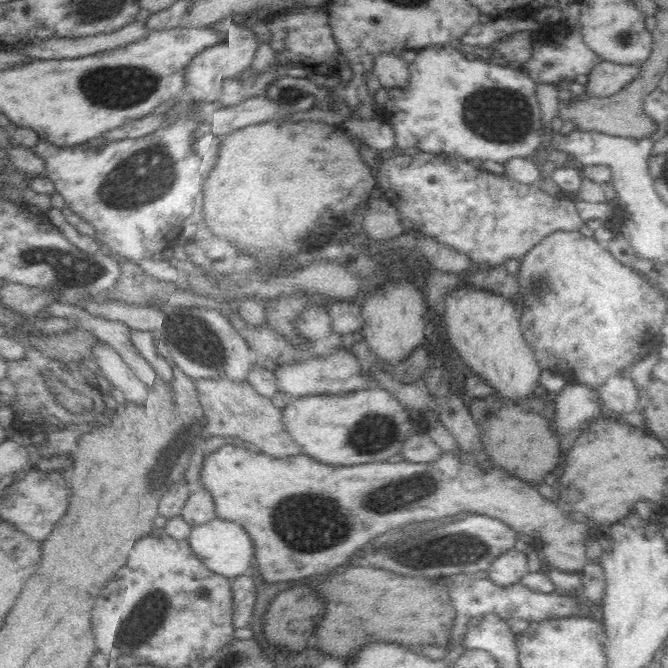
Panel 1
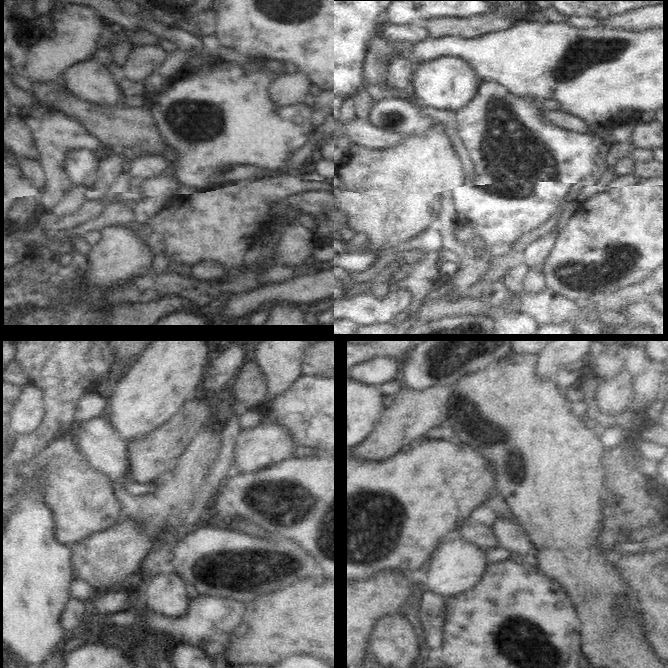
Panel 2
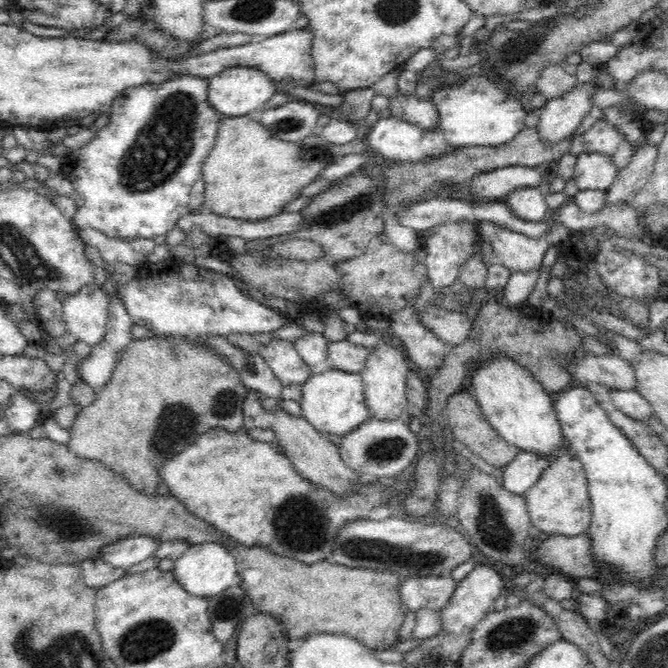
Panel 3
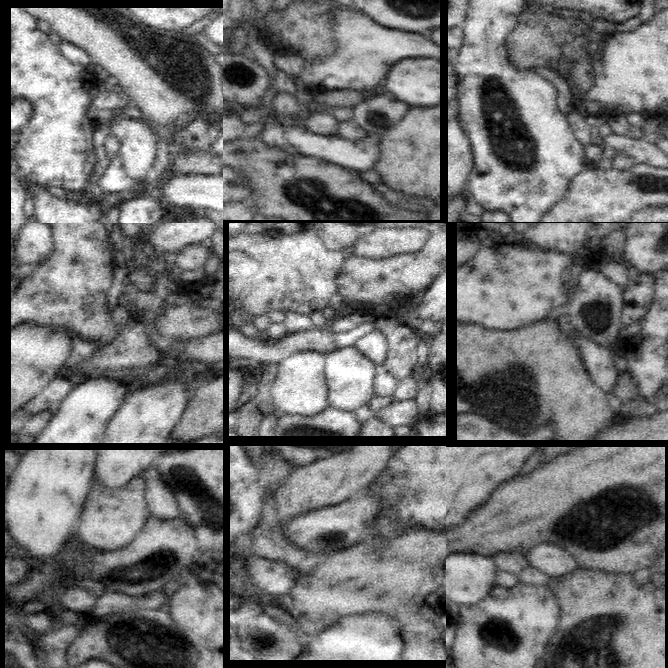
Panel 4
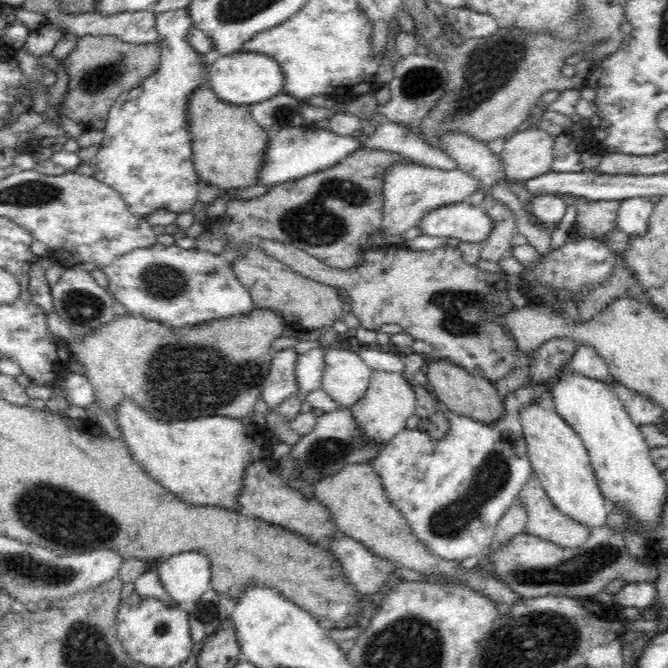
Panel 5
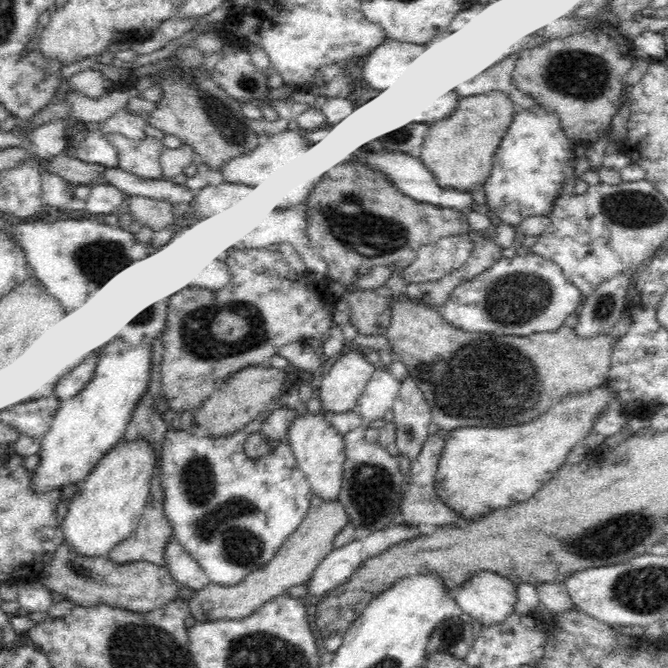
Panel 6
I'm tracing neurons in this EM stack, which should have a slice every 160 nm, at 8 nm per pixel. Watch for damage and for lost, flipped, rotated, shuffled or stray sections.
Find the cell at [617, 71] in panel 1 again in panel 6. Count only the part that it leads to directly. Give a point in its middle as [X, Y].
[140, 158]

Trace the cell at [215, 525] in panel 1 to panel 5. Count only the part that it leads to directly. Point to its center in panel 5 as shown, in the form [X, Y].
[187, 577]

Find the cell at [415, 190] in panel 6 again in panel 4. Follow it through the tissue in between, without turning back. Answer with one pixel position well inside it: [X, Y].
[361, 155]

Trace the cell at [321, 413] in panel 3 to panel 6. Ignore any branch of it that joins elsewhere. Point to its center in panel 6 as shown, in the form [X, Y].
[345, 378]

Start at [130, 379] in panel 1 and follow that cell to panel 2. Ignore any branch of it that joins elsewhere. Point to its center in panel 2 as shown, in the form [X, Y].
[568, 347]

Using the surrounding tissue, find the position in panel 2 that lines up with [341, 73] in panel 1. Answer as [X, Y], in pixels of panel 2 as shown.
[340, 100]

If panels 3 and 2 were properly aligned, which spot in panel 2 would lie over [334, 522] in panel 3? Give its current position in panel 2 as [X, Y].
[325, 528]

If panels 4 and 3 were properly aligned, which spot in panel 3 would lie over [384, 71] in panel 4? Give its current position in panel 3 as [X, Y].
[283, 79]

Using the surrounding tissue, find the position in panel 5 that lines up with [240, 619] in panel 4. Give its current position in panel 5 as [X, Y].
[426, 630]

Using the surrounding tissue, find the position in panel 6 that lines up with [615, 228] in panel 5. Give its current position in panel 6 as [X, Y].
[40, 222]

